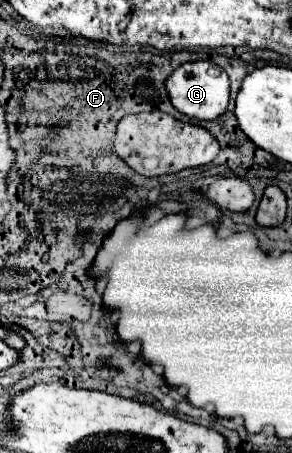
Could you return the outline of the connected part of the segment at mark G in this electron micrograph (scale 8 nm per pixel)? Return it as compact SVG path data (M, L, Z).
M209 60L199 62L187 62L181 64L167 80L167 92L171 98L171 104L185 116L197 118L197 120L215 120L219 118L229 104L229 78L223 68Z

